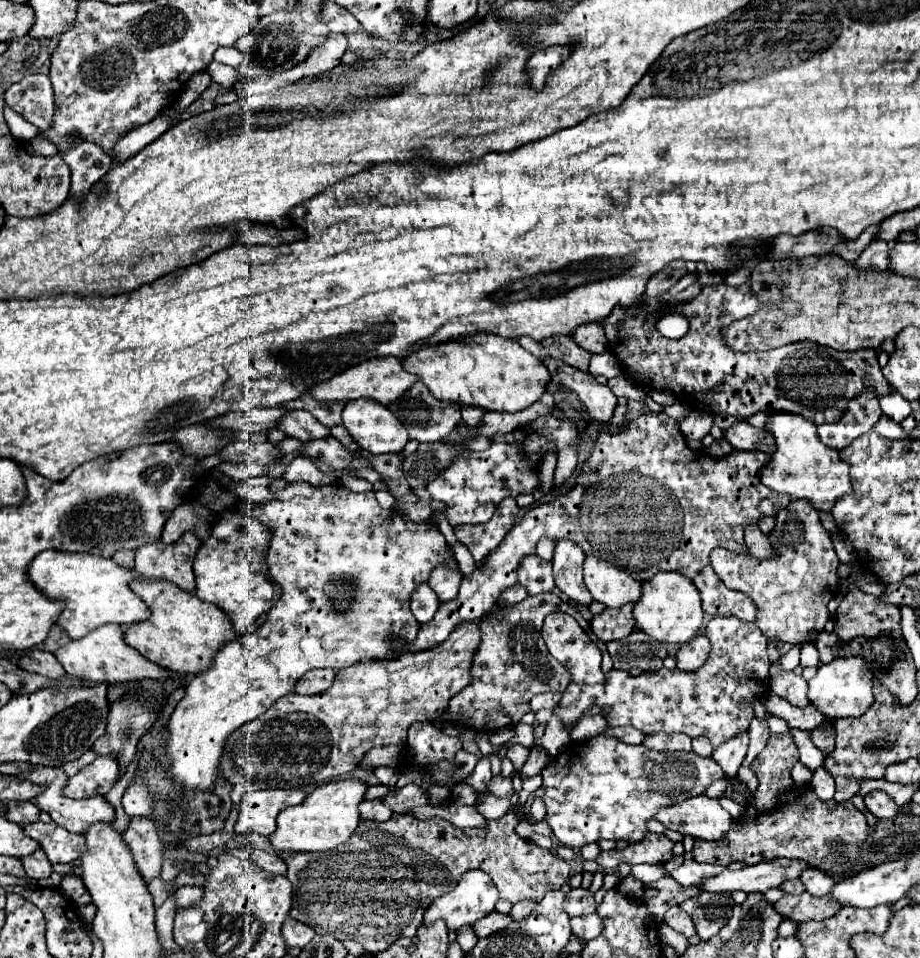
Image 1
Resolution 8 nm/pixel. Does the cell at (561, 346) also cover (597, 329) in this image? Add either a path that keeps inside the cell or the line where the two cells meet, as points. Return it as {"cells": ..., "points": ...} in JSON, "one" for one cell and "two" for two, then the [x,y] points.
{"cells":"two","points":[[571,336],[571,339],[579,347],[594,353]]}

